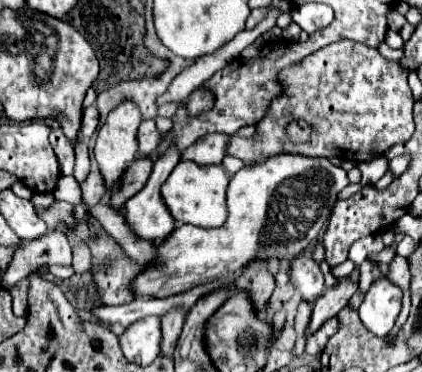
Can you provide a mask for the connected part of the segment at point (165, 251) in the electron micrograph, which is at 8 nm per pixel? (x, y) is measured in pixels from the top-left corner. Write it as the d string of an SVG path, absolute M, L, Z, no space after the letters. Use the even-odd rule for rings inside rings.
M287 153L247 165L231 177L227 223L217 229L179 225L157 245L159 261L135 277L133 291L137 297L169 297L235 275L255 259L293 259L317 239L331 217L337 195L347 185L347 171L333 165L327 157Z

